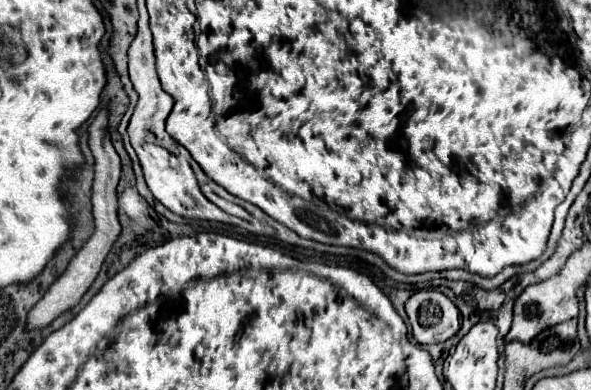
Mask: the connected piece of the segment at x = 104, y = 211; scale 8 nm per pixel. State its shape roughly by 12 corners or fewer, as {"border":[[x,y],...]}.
{"border":[[108,113],[90,125],[94,233],[30,309],[26,331],[78,305],[120,235]]}

